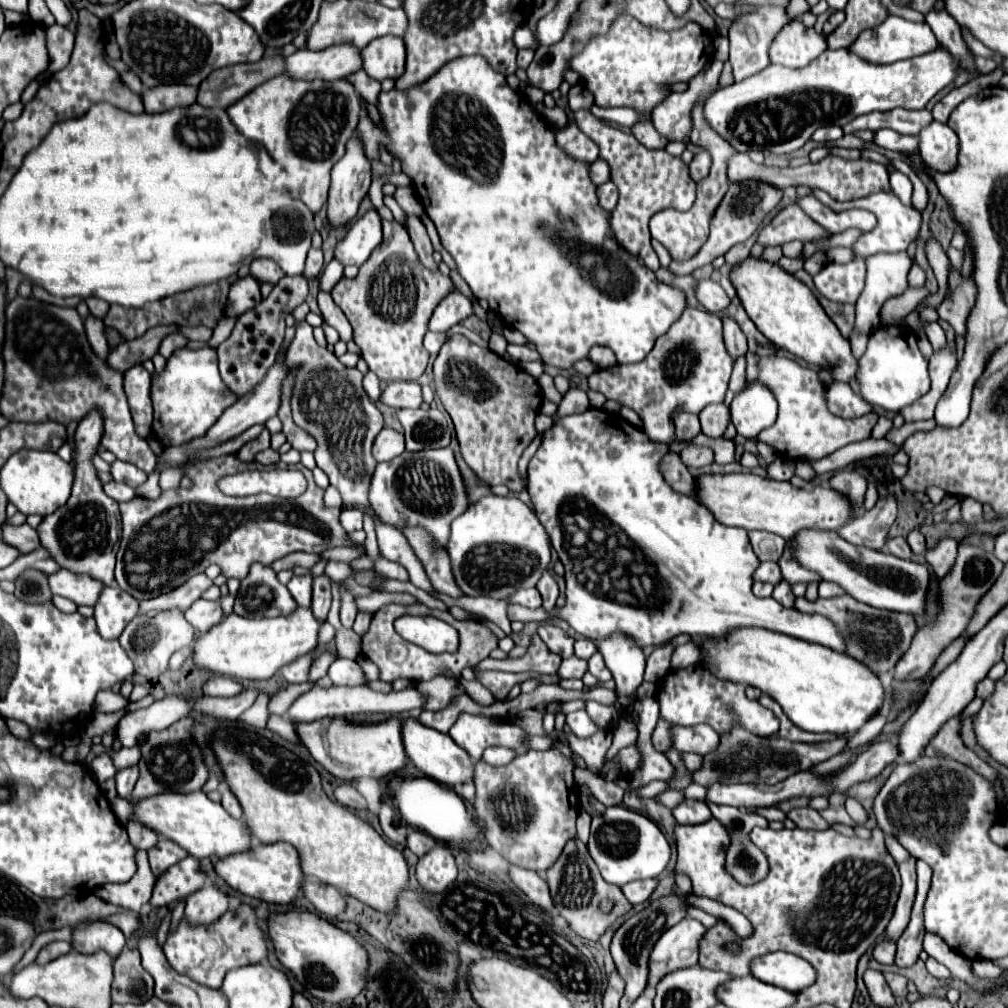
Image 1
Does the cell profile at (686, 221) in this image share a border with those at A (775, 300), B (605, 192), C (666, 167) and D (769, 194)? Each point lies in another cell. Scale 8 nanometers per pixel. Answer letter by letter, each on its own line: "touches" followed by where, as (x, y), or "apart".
A: apart
B: apart
C: touches (673, 208)
D: touches (709, 228)

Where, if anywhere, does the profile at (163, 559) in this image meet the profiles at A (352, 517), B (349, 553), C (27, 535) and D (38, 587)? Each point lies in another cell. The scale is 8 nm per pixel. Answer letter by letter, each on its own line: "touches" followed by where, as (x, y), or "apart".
A: touches (341, 523)
B: touches (338, 546)
C: apart
D: apart

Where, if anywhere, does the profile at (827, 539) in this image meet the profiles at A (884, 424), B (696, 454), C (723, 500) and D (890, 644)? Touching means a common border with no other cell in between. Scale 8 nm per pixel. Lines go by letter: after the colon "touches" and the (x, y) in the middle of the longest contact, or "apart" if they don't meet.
A: apart
B: apart
C: touches (811, 530)
D: touches (877, 607)

